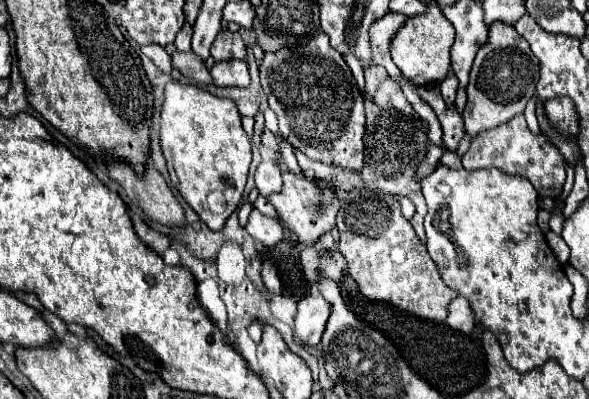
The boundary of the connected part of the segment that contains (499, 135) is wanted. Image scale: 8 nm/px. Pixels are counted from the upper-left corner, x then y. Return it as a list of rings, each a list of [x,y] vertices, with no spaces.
[[[524,115],[512,117],[508,123],[500,125],[498,129],[488,129],[488,131],[478,133],[472,139],[470,149],[462,157],[462,165],[464,169],[470,169],[470,171],[484,169],[484,167],[496,167],[508,175],[522,175],[536,187],[538,195],[552,197],[552,199],[560,197],[562,185],[564,185],[562,181],[566,177],[564,157],[560,155],[560,151],[544,135],[534,137],[526,125]]]

